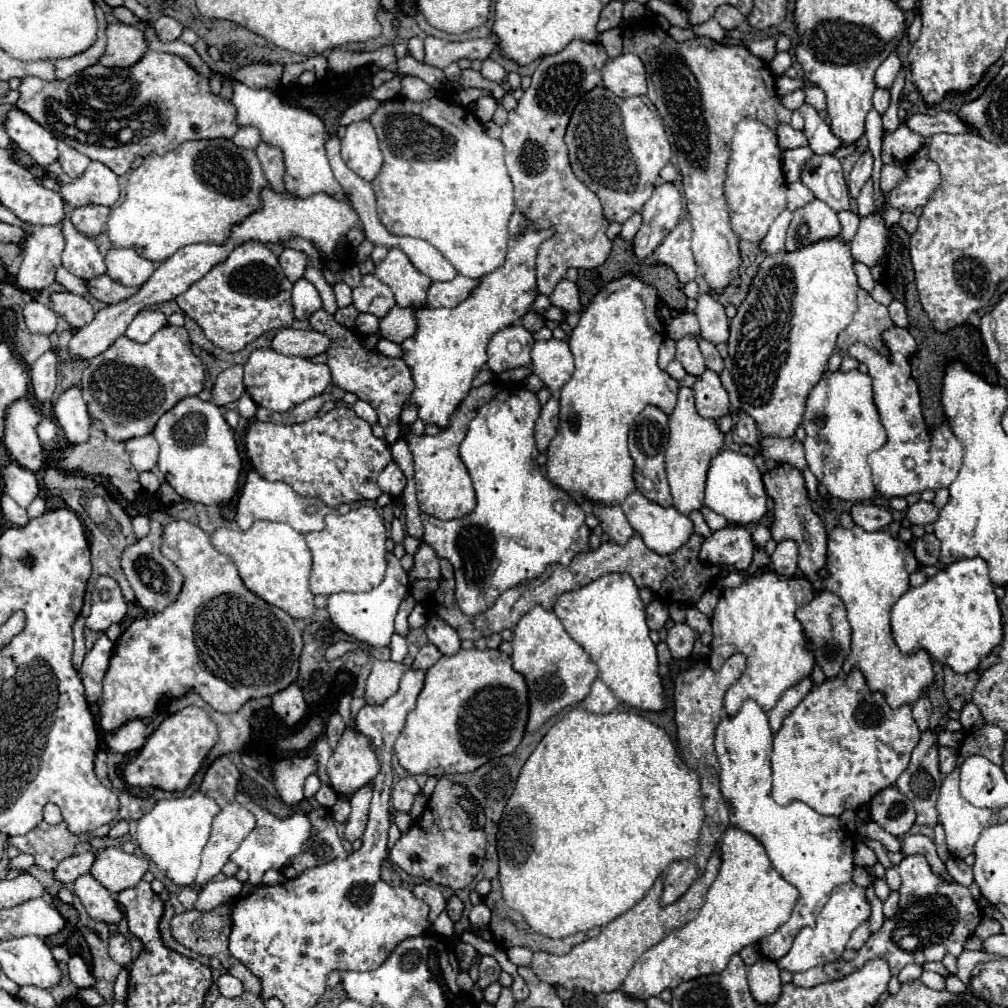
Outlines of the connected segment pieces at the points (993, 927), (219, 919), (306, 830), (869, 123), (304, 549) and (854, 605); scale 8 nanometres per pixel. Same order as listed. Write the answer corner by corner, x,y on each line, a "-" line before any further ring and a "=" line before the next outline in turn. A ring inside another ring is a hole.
988,915
980,921
980,925
974,931
974,935
978,935
980,939
988,939
988,937
998,935
998,933
1002,933
1002,925
994,917
988,917
=
228,901
228,903
222,903
218,905
216,909
208,911
208,913
202,913
202,911
184,911
180,915
176,915
170,923
172,927
172,935
178,943
186,945
188,949
200,953
200,955
208,955
208,957
218,957
222,961
222,965
228,969
230,975
238,977
242,983
244,983
244,989
246,991
252,991
256,995
260,995
262,991
262,985
260,985
260,979
242,963
242,961
236,961
230,953
228,953
228,937
230,937
230,929
232,929
232,905
234,901
=
238,793
236,795
236,801
246,807
254,817
256,817
256,827
254,831
246,837
246,841
242,841
242,845
232,853
230,861
234,861
238,867
246,869
250,873
250,879
248,883
252,885
260,885
262,881
262,875
268,871
268,869
282,869
286,865
286,861
294,855
298,855
302,851
302,845
308,841
310,837
310,831
312,831
312,823
310,819
304,815
304,813
294,813
286,819
280,819
276,815
272,815
270,811
258,807
248,795
244,793
=
872,109
866,117
866,137
868,137
868,147
870,151
874,153
874,159
876,159
876,165
874,169
882,165
880,161
880,147
882,147
882,121
880,121
880,113
876,109
=
256,521
248,531
220,527
212,533
212,545
220,553
232,557
244,585
266,603
284,609
294,619
308,619
316,613
314,593
308,585
312,573
312,553
304,541
304,535
296,533
290,525
=
836,525
828,535
826,569
828,577
824,587
844,601
852,630
850,655
844,661
844,671
858,667
870,691
882,691
890,707
912,705
926,693
926,687
934,679
932,663
924,649
910,655
898,649
890,629
890,609
900,595
908,591
908,575
918,569
914,553
888,531
868,533
858,525
852,529

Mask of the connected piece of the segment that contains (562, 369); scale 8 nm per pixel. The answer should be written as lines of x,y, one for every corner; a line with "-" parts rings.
558,339
536,341
532,347
532,371
552,393
560,391
574,373
574,359
568,343

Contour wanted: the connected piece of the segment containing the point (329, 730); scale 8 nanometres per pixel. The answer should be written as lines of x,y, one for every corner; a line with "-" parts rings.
334,713
334,715
330,717
328,725
326,725
326,737
328,737
328,743
330,743
332,749
338,747
338,741
340,741
340,737
342,737
344,731
346,731
346,725
344,725
342,717
340,717
338,713

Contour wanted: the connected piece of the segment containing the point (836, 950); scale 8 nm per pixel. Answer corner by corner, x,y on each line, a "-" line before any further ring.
844,883
844,885
838,885
834,889
834,893
830,895
830,901
824,905
824,909
820,911
818,919
816,919
816,925
814,929
802,929
796,937
794,937
794,943
792,947
788,949
788,953
784,957
780,957
776,961
776,965
780,969
788,969
790,973
798,973
798,971
808,971
816,965
822,965
822,963
828,963
828,961
834,961
838,957
842,957
848,941
850,941
850,935
852,931
868,921
870,917
870,903
866,901
866,891
864,887
858,887
856,883

